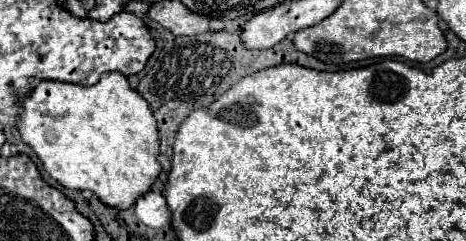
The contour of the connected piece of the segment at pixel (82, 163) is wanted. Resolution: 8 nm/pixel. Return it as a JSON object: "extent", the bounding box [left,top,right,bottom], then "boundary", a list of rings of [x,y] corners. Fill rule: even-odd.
{"extent":[18,73,162,209],"boundary":[[[106,73],[92,87],[72,83],[38,83],[36,89],[24,99],[22,113],[18,115],[18,131],[26,145],[38,155],[46,171],[68,189],[90,189],[104,205],[114,209],[128,209],[138,197],[152,189],[152,183],[162,173],[158,163],[160,139],[156,117],[144,97],[130,89],[120,73]]]}

